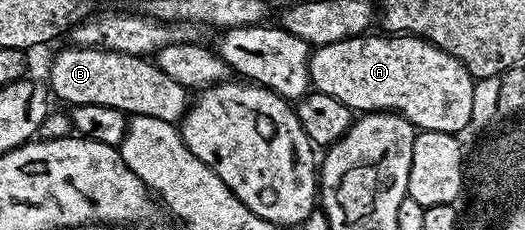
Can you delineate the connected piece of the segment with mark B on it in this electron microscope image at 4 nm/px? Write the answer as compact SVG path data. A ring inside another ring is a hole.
M67 45L50 63L48 87L55 100L63 99L64 102L68 103L67 105L75 107L84 105L110 106L130 117L147 115L172 124L177 124L181 120L182 116L186 114L188 106L187 88L182 87L176 81L172 81L172 77L168 77L168 73L160 70L157 62L140 55L105 51L103 47Z

